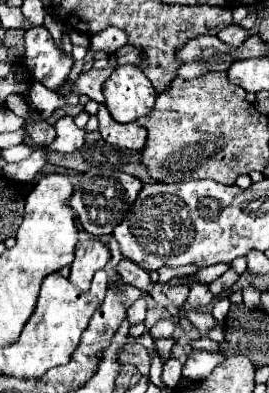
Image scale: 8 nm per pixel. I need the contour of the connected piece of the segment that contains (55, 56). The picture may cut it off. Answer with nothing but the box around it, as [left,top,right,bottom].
[19,27,73,91]

